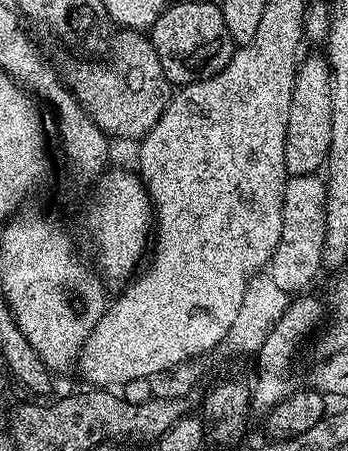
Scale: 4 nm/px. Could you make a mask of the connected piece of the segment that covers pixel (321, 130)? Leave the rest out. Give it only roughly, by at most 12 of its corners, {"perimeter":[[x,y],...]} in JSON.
{"perimeter":[[310,56],[294,76],[287,177],[312,176],[332,142],[332,73]]}

